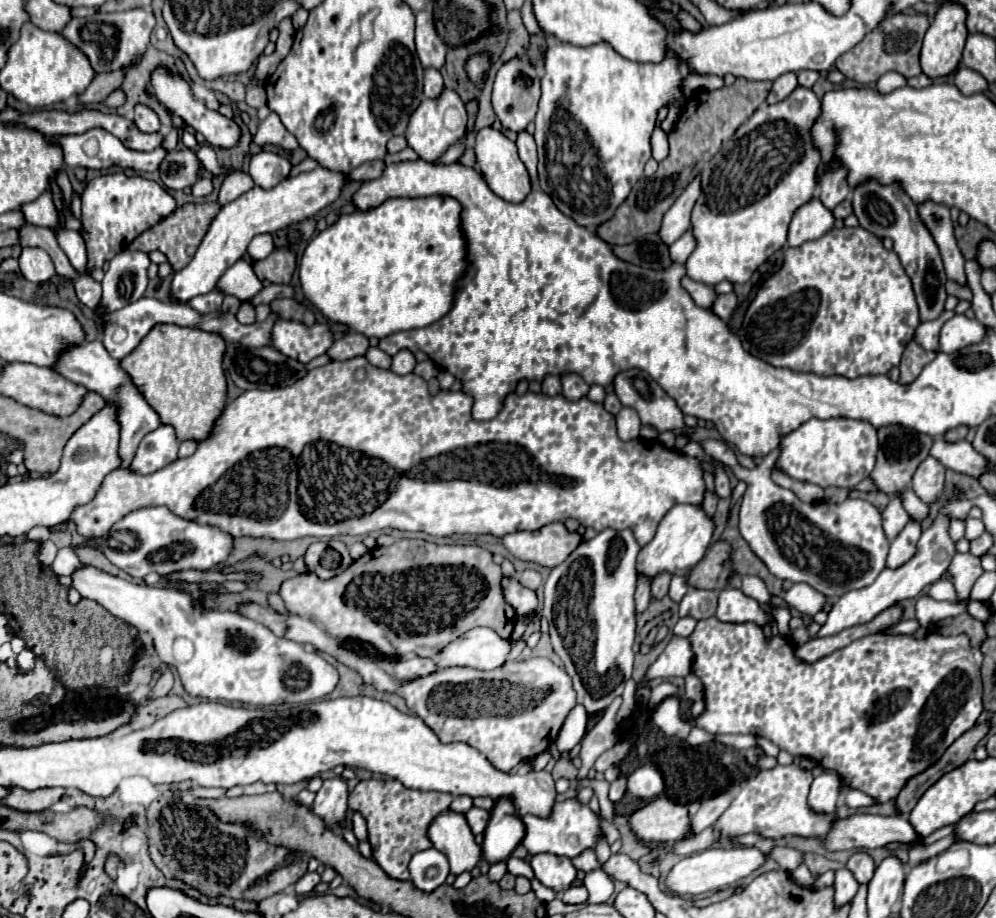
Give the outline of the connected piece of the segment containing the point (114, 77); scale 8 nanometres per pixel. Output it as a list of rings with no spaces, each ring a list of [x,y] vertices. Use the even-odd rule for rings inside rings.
[[[116,70],[116,72],[106,72],[100,74],[98,78],[94,78],[88,86],[88,90],[84,90],[84,94],[78,94],[78,104],[96,104],[100,100],[104,100],[114,88],[118,88],[124,80],[124,72],[126,70]]]

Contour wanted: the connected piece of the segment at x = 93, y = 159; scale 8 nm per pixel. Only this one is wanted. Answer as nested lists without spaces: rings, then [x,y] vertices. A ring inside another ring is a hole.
[[[92,128],[86,130],[84,134],[66,134],[66,136],[44,136],[48,144],[56,144],[62,148],[64,154],[64,164],[66,166],[84,166],[92,170],[102,170],[110,166],[120,166],[120,168],[134,168],[136,172],[154,172],[158,170],[160,162],[168,154],[166,148],[156,148],[152,152],[138,152],[138,150],[128,150],[116,136],[112,136],[104,128]]]

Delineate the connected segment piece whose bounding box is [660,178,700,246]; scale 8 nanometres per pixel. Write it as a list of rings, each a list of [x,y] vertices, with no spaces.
[[[694,178],[672,208],[664,214],[660,226],[660,238],[664,244],[674,244],[690,228],[690,212],[700,196],[700,178]]]

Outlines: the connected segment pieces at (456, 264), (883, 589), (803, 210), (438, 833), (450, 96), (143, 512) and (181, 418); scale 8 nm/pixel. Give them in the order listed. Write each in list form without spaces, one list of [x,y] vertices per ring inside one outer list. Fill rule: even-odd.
[[[450,196],[388,198],[370,210],[342,214],[332,226],[318,232],[306,246],[298,276],[304,296],[328,318],[364,336],[384,338],[400,330],[424,328],[452,308],[458,278],[466,270],[466,240],[460,230],[458,200]]]
[[[960,496],[958,500],[946,504],[944,510],[942,510],[942,512],[938,514],[938,518],[934,520],[934,524],[922,532],[920,544],[918,544],[920,548],[918,548],[916,556],[914,556],[910,562],[906,562],[906,564],[900,566],[898,570],[886,568],[886,570],[880,572],[880,576],[878,576],[870,586],[866,586],[866,588],[862,588],[862,590],[850,590],[848,594],[840,596],[840,598],[834,602],[832,610],[828,612],[826,624],[820,628],[820,632],[811,638],[832,636],[832,634],[842,632],[844,628],[850,628],[850,626],[856,626],[856,624],[864,624],[864,622],[872,620],[878,612],[886,610],[888,606],[892,606],[892,604],[896,604],[896,602],[904,602],[906,598],[912,598],[912,596],[920,594],[926,586],[930,586],[930,584],[934,584],[936,580],[940,580],[942,574],[946,572],[946,568],[948,568],[948,564],[950,564],[954,552],[956,552],[956,550],[954,550],[954,542],[952,542],[950,536],[948,536],[948,520],[950,520],[950,518],[966,518],[970,508],[972,508],[972,502],[968,502],[968,500],[962,498],[962,496]]]
[[[816,194],[812,202],[800,206],[792,216],[792,222],[788,226],[788,246],[800,246],[804,242],[818,240],[832,228],[834,228],[834,216],[820,202]]]
[[[442,812],[428,830],[428,836],[436,850],[444,852],[450,862],[450,872],[454,876],[462,872],[472,872],[480,858],[482,850],[474,840],[474,834],[464,818],[464,814],[458,812]]]
[[[444,90],[442,96],[438,96],[434,100],[422,100],[422,104],[412,114],[412,118],[408,122],[408,130],[406,130],[408,146],[420,158],[432,162],[432,160],[440,158],[458,138],[464,136],[466,122],[468,122],[466,120],[466,108],[464,108],[462,100],[458,98],[458,94],[454,90]]]
[[[154,506],[154,508],[140,508],[124,516],[118,524],[110,528],[100,548],[112,564],[116,564],[120,570],[128,572],[134,578],[144,578],[148,572],[158,572],[164,578],[172,572],[210,570],[222,564],[234,550],[234,538],[232,534],[220,530],[218,526],[200,524],[196,520],[184,520],[172,514],[166,506]],[[162,548],[170,548],[172,556],[168,556],[158,564],[150,562],[150,556]]]
[[[158,324],[132,354],[120,360],[120,368],[128,372],[140,394],[158,412],[160,420],[174,426],[178,440],[204,442],[228,398],[222,368],[224,350],[226,342],[218,334],[176,324]]]

